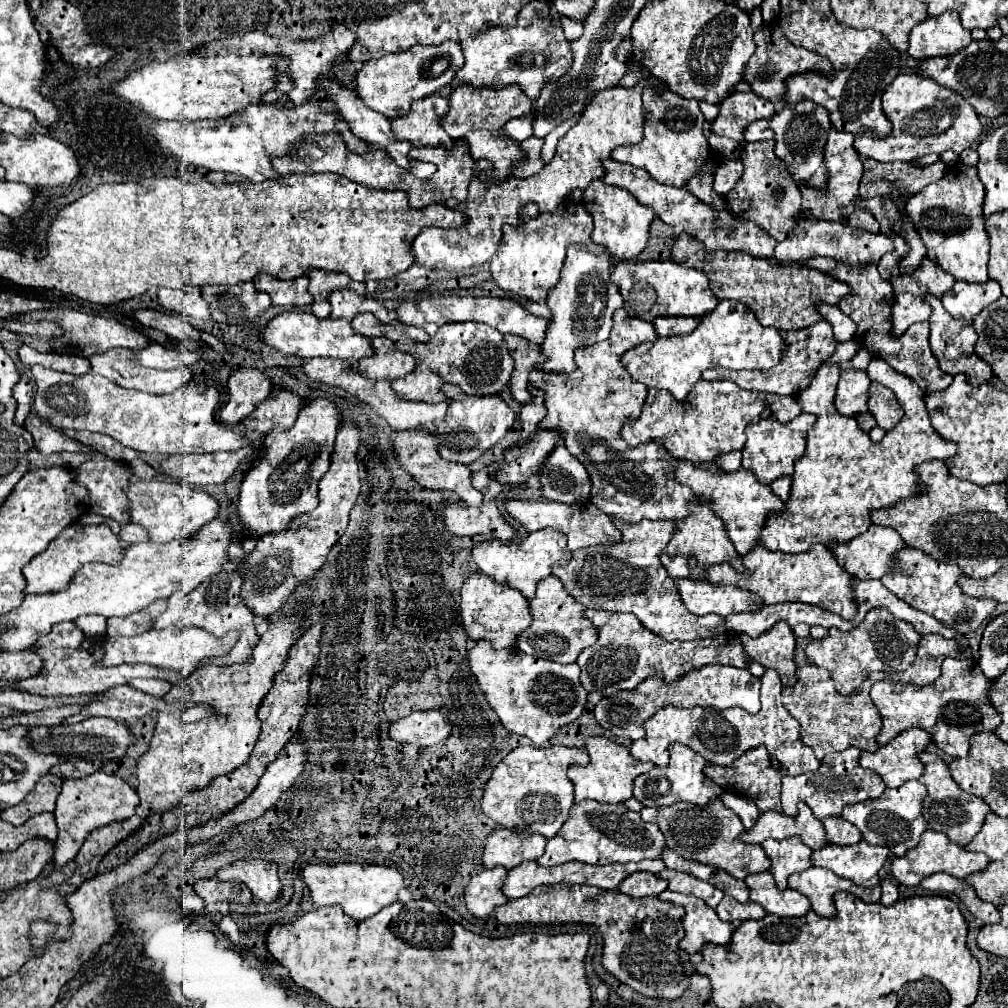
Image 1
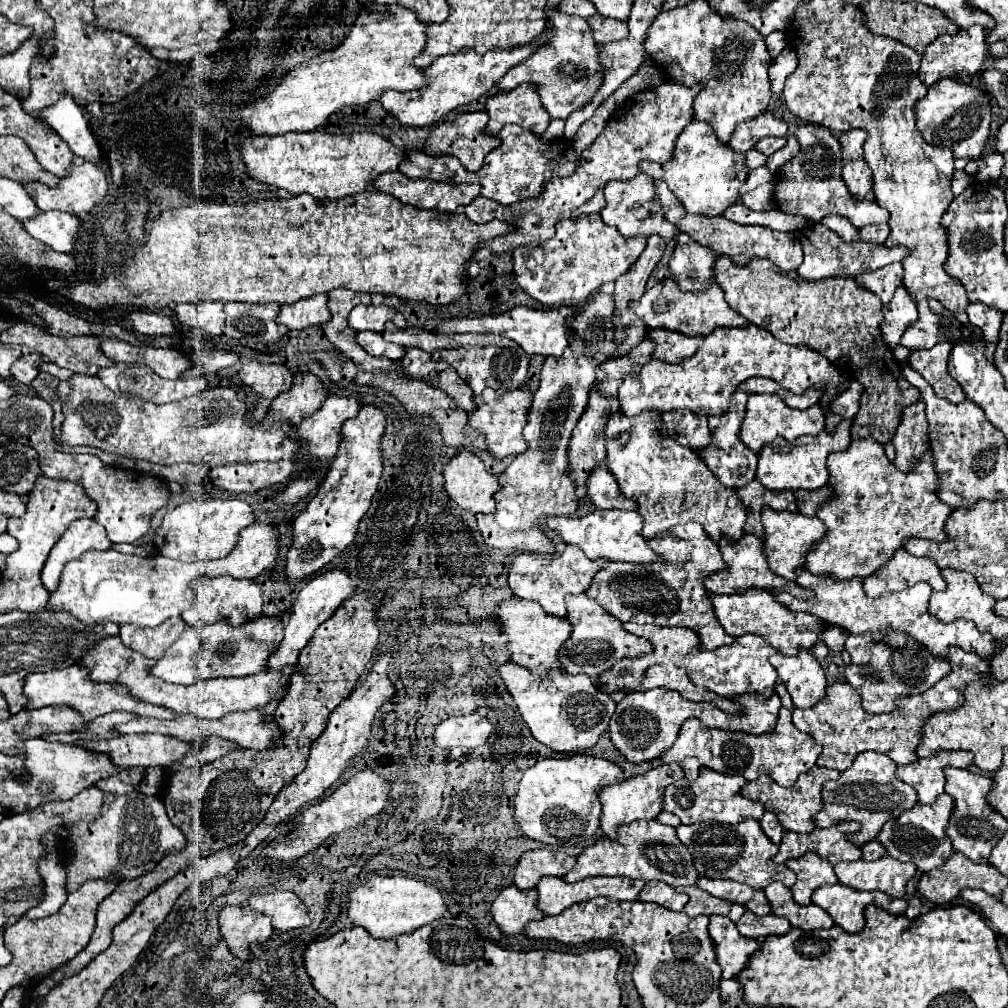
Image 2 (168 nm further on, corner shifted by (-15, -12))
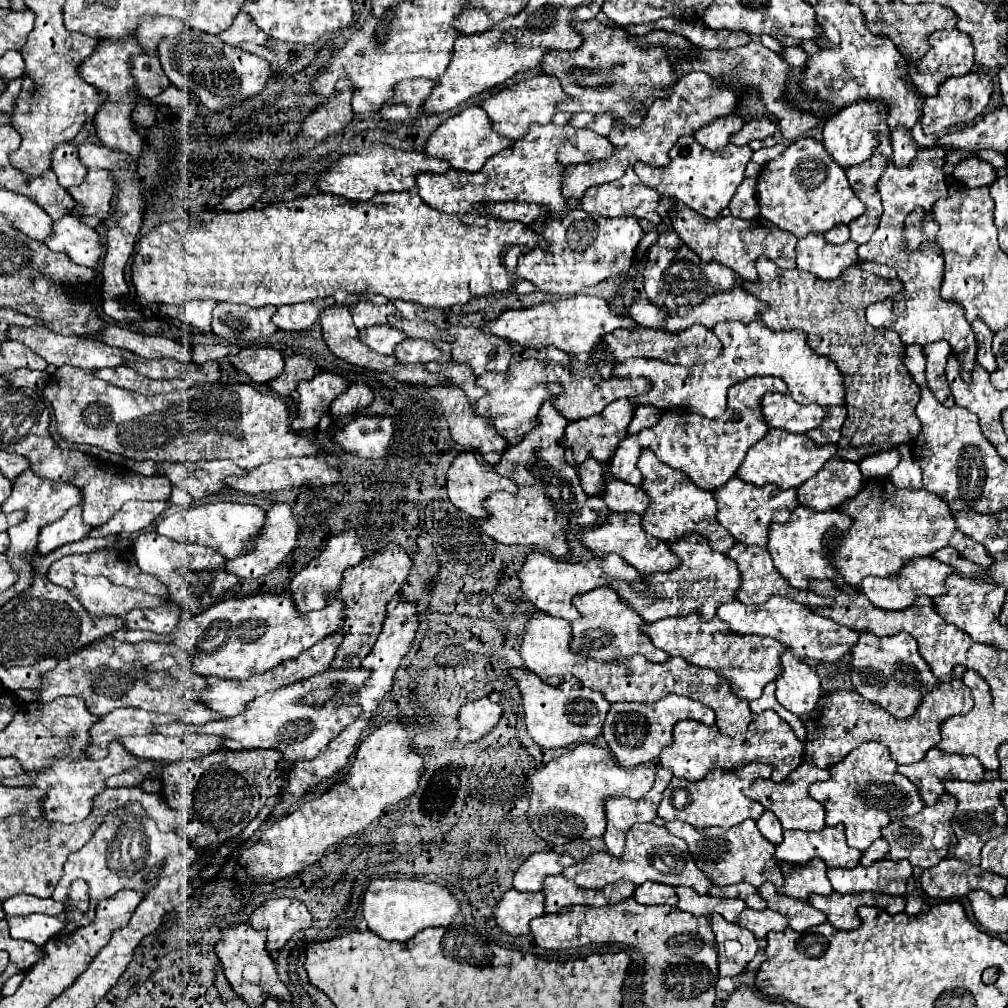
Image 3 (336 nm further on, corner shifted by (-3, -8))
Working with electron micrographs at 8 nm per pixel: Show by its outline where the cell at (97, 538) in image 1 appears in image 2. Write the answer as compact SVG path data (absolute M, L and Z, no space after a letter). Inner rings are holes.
M93 519L73 521L67 527L67 533L63 533L61 539L55 543L55 547L51 549L45 561L45 567L41 571L43 585L47 587L47 591L55 591L59 587L63 567L71 559L79 559L89 549L105 551L109 547L111 547L111 541L107 539L107 533L103 531L103 527L99 527L99 523L95 523Z

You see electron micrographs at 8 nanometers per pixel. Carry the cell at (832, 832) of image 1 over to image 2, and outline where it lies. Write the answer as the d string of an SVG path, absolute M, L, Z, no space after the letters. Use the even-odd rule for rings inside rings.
M869 841L861 847L863 851L863 859L865 861L875 861L875 859L881 859L883 855L887 855L887 849L879 843L879 841Z

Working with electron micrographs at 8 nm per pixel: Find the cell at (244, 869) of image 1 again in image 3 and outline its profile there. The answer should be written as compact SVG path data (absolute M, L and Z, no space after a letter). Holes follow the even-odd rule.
M269 899L249 917L249 925L267 931L267 949L281 949L295 931L311 927L311 913L299 899Z

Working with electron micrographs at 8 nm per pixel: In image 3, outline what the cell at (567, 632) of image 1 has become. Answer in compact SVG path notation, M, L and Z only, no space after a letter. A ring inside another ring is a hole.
M599 587L583 595L575 595L571 603L581 611L581 617L571 623L573 637L571 637L569 649L573 653L587 659L595 659L595 661L617 661L617 659L625 659L633 655L645 655L649 661L655 661L655 663L663 663L669 659L663 651L653 647L647 635L639 629L643 625L639 615L631 607L623 605L623 601L615 597L615 593L609 587Z

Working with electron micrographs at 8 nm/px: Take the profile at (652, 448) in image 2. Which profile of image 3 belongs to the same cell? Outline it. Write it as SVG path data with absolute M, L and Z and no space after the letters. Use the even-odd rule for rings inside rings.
M649 449L641 451L637 467L643 475L641 489L651 499L651 505L645 509L645 513L641 517L641 529L645 533L649 533L651 537L657 537L661 541L671 541L685 533L699 533L719 553L727 553L735 545L735 539L731 537L731 533L727 529L723 529L717 521L717 503L715 503L715 497L711 491L699 489L695 483L691 483L691 479L683 471L673 469L667 463L661 463L655 457L655 453Z

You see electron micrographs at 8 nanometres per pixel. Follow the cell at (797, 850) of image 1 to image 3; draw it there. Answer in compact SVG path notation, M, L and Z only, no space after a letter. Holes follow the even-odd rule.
M811 859L805 865L781 863L785 885L779 889L783 895L795 897L799 901L807 901L811 893L829 895L833 891L825 871L827 865L821 859Z

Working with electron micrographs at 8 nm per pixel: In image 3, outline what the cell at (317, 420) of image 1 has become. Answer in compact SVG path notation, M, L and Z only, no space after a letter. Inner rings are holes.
M319 373L311 381L303 381L297 387L299 393L299 409L297 417L293 419L293 429L317 429L321 417L329 411L331 403L345 393L349 381L333 375L333 373Z

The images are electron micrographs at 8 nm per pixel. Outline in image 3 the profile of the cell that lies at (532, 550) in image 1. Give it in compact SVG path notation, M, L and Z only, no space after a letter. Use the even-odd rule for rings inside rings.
M529 553L517 577L521 583L519 587L521 587L523 597L529 599L539 611L545 611L551 617L563 617L567 621L575 621L579 617L579 611L571 605L573 595L603 587L611 579L625 579L625 581L639 579L639 571L633 569L629 563L623 563L619 555L593 557L587 561L571 561L567 557L547 557L543 553Z

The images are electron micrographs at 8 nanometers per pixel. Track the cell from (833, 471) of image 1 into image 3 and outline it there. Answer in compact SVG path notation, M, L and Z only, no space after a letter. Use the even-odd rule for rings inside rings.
M885 477L865 479L863 489L855 497L841 503L837 511L851 517L851 527L845 533L833 529L831 533L825 535L823 545L829 551L831 565L849 585L857 587L861 579L869 575L873 577L895 575L909 559L917 555L929 557L931 553L947 545L955 547L965 559L971 559L981 567L991 565L991 559L983 549L983 545L971 541L955 527L947 501L923 489L919 491L899 489L891 483L891 479Z

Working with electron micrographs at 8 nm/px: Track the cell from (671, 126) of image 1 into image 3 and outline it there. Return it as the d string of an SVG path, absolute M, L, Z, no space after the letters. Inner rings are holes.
M683 135L683 137L679 137L679 141L675 143L675 147L669 153L669 159L671 159L669 165L651 167L645 163L635 163L635 173L643 183L657 189L659 195L671 195L671 197L683 201L693 211L697 211L709 219L715 219L729 205L731 197L735 195L735 189L743 181L743 171L751 159L751 153L753 151L749 145L737 147L733 143L729 143L723 149L717 149L717 151L707 151L691 135Z

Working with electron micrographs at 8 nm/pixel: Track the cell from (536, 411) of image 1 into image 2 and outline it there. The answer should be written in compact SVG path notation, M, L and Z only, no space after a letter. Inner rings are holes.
M597 291L593 299L589 301L589 305L581 309L577 319L571 319L573 339L567 345L567 351L563 351L561 357L547 357L547 361L543 363L541 385L535 391L535 399L527 415L527 425L523 429L523 437L531 447L525 453L517 455L513 463L499 475L501 489L495 493L495 513L477 515L479 531L487 545L497 547L497 549L517 549L517 551L529 551L537 555L553 555L555 545L545 535L545 529L541 525L543 519L549 515L559 515L559 513L575 513L579 509L579 497L575 493L575 483L567 475L567 443L571 439L571 433L581 413L587 407L589 391L591 391L591 385L595 383L595 367L603 363L609 355L613 355L613 351L617 349L617 345L613 343L613 325L611 325L613 311L615 311L613 295L605 291Z

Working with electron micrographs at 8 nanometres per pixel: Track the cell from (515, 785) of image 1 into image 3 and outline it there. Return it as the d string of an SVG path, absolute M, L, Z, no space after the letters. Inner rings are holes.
M593 743L577 745L575 749L567 751L565 755L549 761L547 765L535 769L531 773L531 797L527 809L529 827L541 839L561 845L573 839L593 839L601 837L605 831L605 811L603 799L605 797L643 797L653 781L655 769L647 767L621 767L607 749L597 747Z

